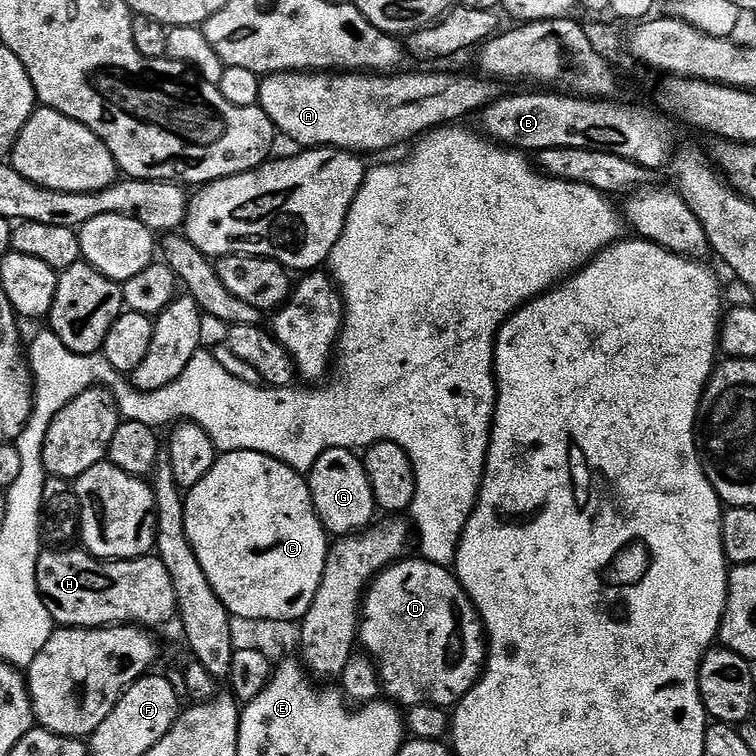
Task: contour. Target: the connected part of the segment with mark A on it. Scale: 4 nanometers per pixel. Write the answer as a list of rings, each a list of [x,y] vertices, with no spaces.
[[[276,72],[260,81],[259,107],[270,118],[281,137],[289,136],[301,149],[340,148],[353,154],[377,154],[388,147],[403,145],[411,136],[421,137],[441,126],[460,122],[463,116],[479,113],[497,99],[497,85],[483,75],[447,76],[444,72],[401,74],[317,74]]]

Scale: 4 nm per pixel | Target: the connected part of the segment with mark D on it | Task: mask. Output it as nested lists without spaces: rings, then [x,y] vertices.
[[[423,558],[408,559],[389,564],[369,583],[362,597],[358,640],[359,643],[364,643],[363,651],[374,661],[378,683],[389,701],[397,705],[404,704],[403,706],[452,706],[463,698],[480,678],[486,659],[486,633],[459,580],[445,565],[431,564]]]

